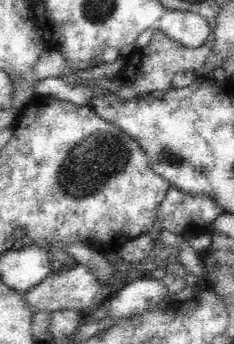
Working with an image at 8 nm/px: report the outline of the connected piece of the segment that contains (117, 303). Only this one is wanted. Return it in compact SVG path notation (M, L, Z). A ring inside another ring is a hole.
M136 278L124 283L115 297L105 300L107 316L112 320L122 321L124 318L138 315L164 298L165 287L160 280L152 278Z

